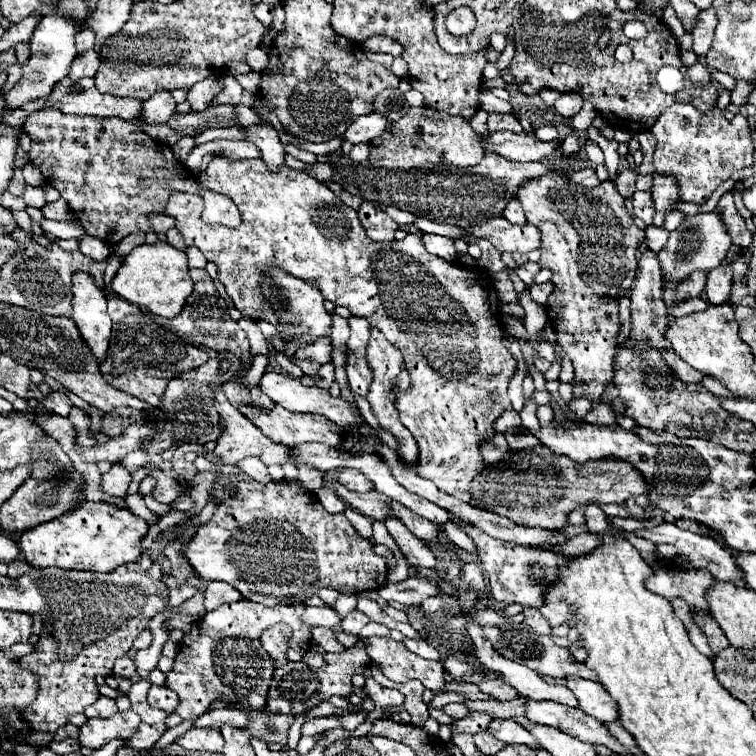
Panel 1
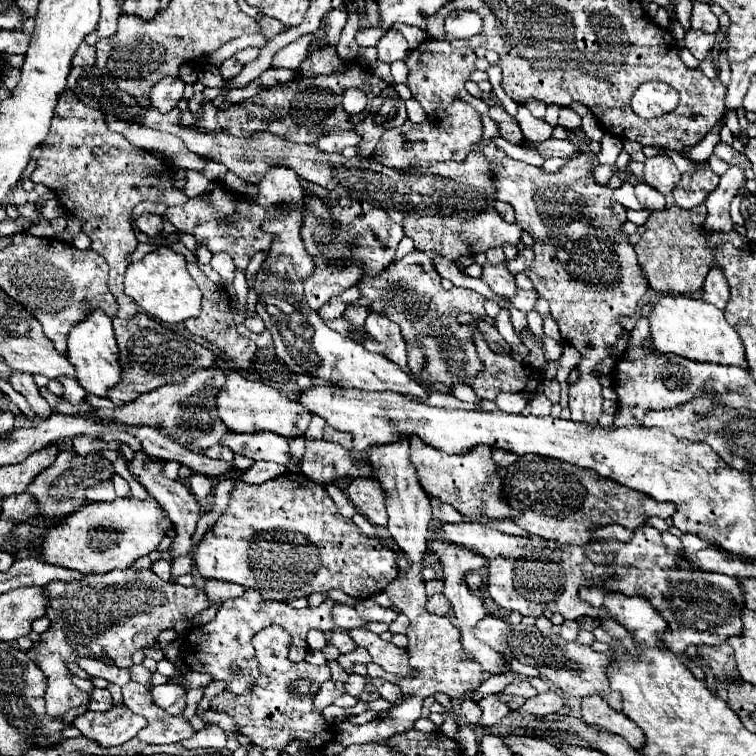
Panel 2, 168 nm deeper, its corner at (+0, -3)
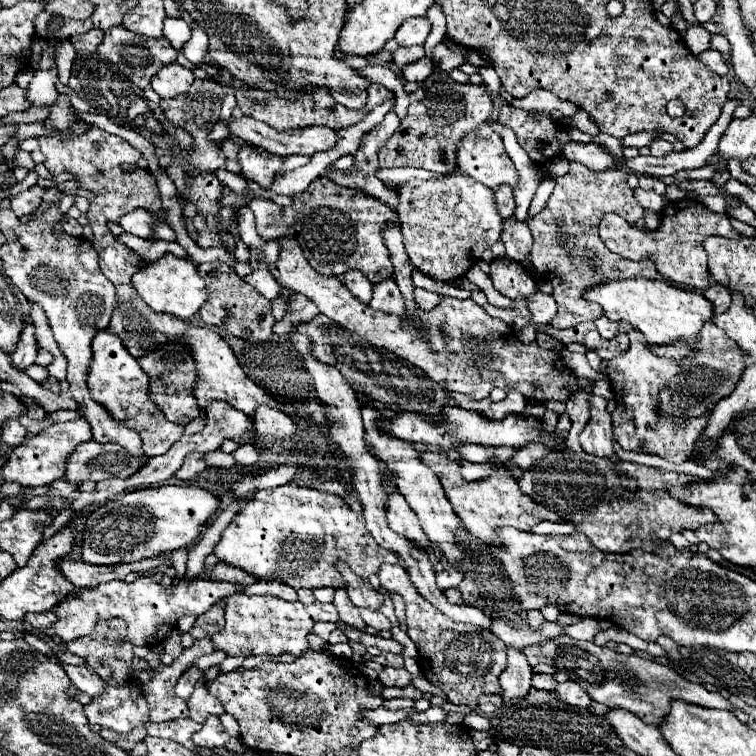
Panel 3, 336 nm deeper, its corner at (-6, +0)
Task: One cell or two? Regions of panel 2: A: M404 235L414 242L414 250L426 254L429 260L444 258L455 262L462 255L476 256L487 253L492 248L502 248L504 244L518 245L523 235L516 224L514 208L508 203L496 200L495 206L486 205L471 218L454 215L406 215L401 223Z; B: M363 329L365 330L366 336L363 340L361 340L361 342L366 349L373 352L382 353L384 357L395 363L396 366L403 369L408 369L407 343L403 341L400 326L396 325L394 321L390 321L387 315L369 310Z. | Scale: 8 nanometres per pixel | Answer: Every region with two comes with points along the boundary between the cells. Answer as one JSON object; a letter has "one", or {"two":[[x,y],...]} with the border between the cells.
{"A":{"two":[[495,206],[496,211],[507,222],[515,223]]},"B":"one"}

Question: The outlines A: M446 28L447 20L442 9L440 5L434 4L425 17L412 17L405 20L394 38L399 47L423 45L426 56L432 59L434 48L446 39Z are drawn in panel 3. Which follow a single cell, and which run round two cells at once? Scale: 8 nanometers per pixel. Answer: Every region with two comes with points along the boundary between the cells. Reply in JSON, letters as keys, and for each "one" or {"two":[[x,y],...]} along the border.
{"A":{"two":[[424,17],[430,23],[430,33],[425,38],[423,45]]}}

